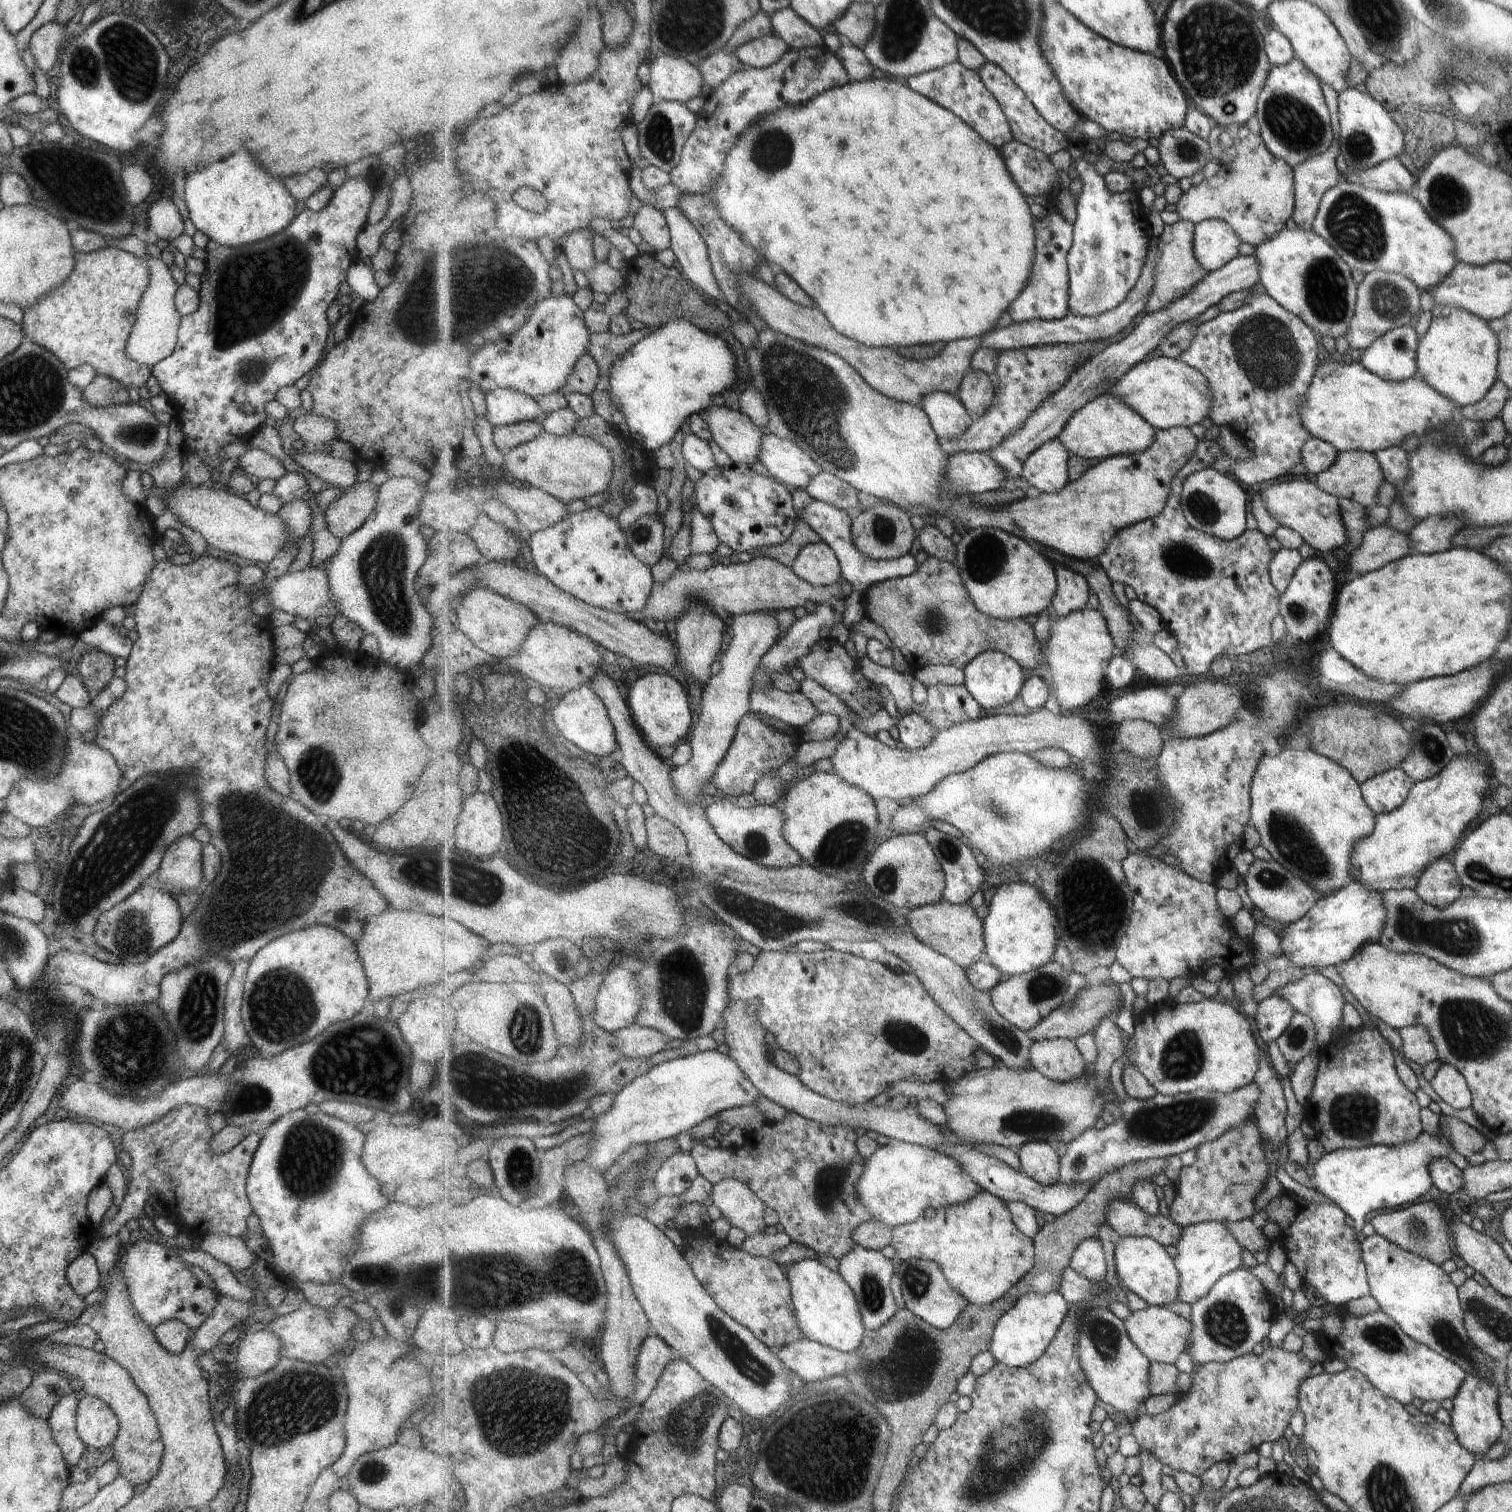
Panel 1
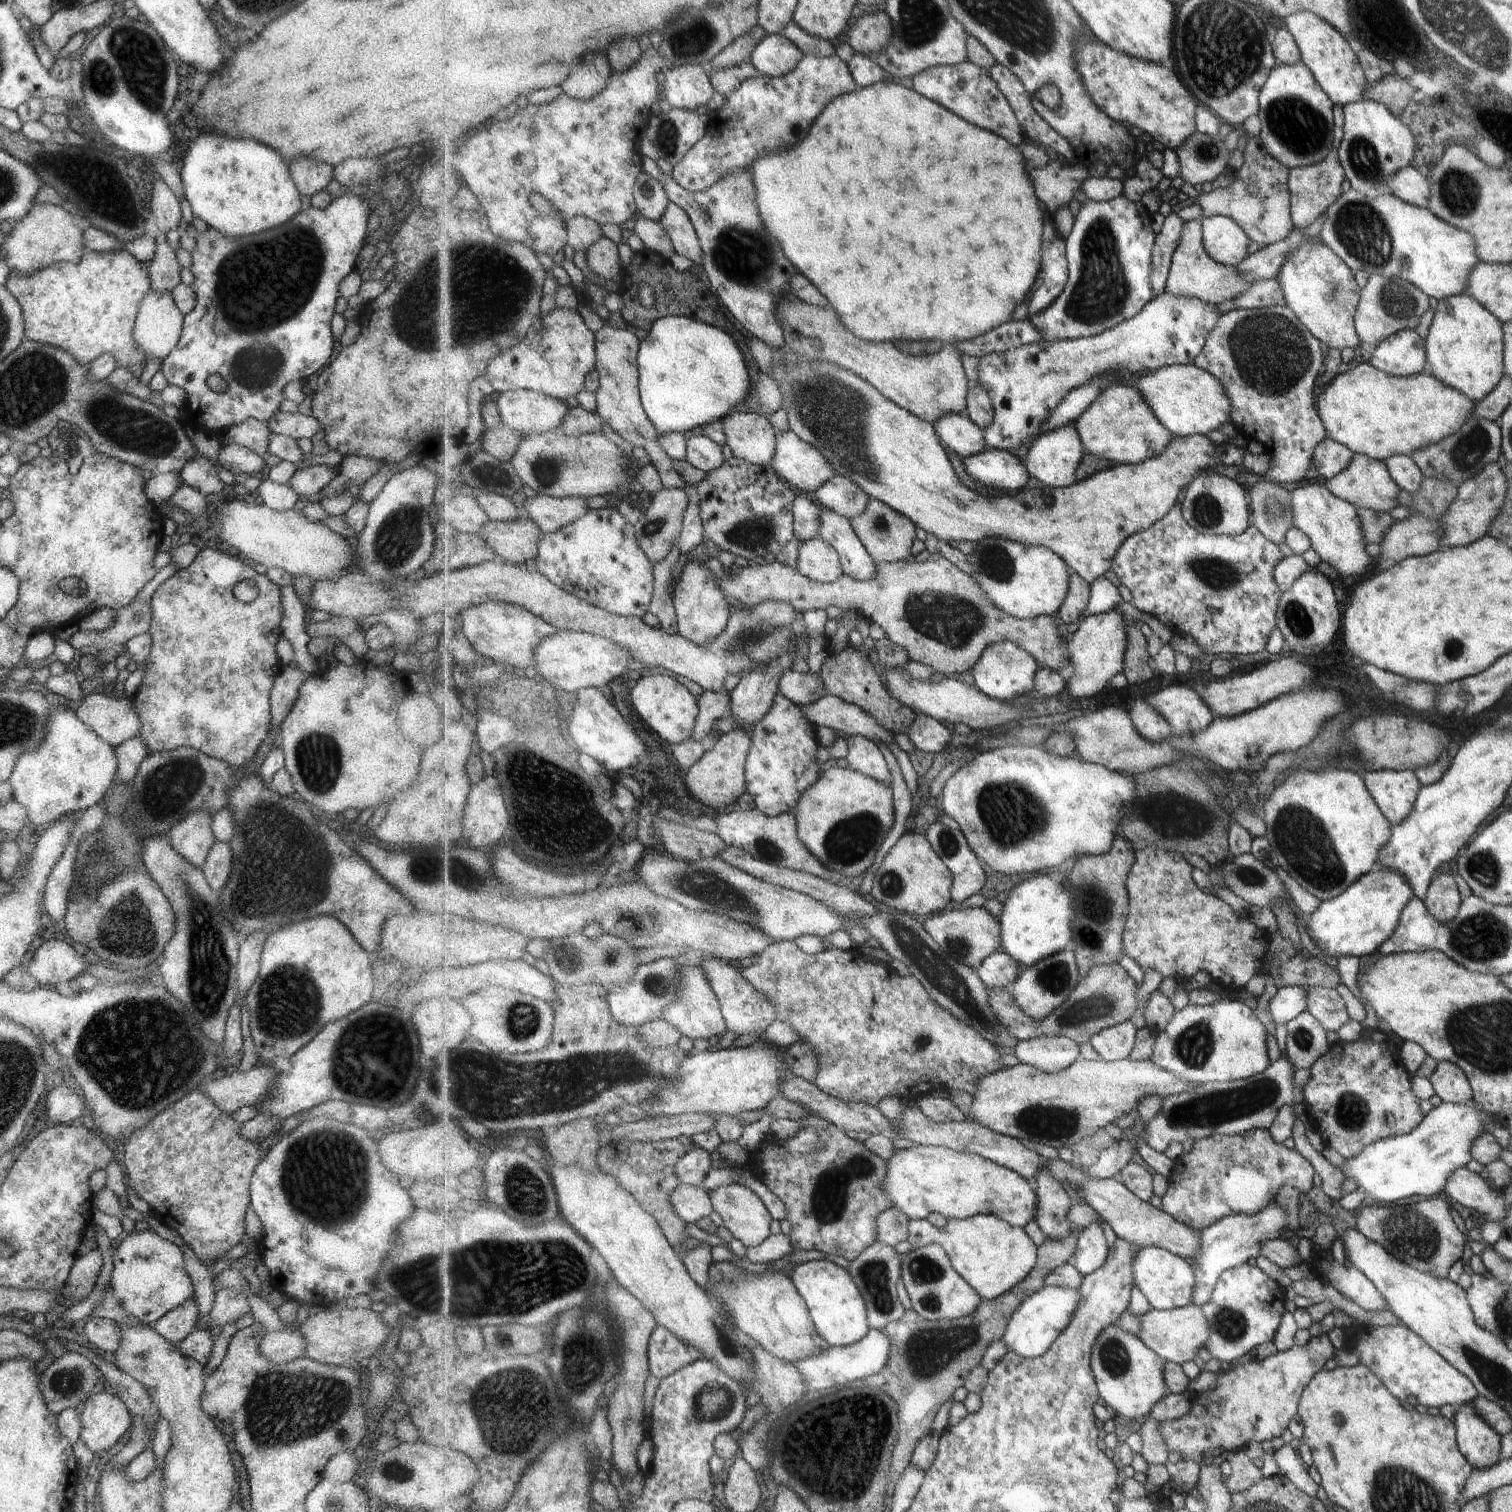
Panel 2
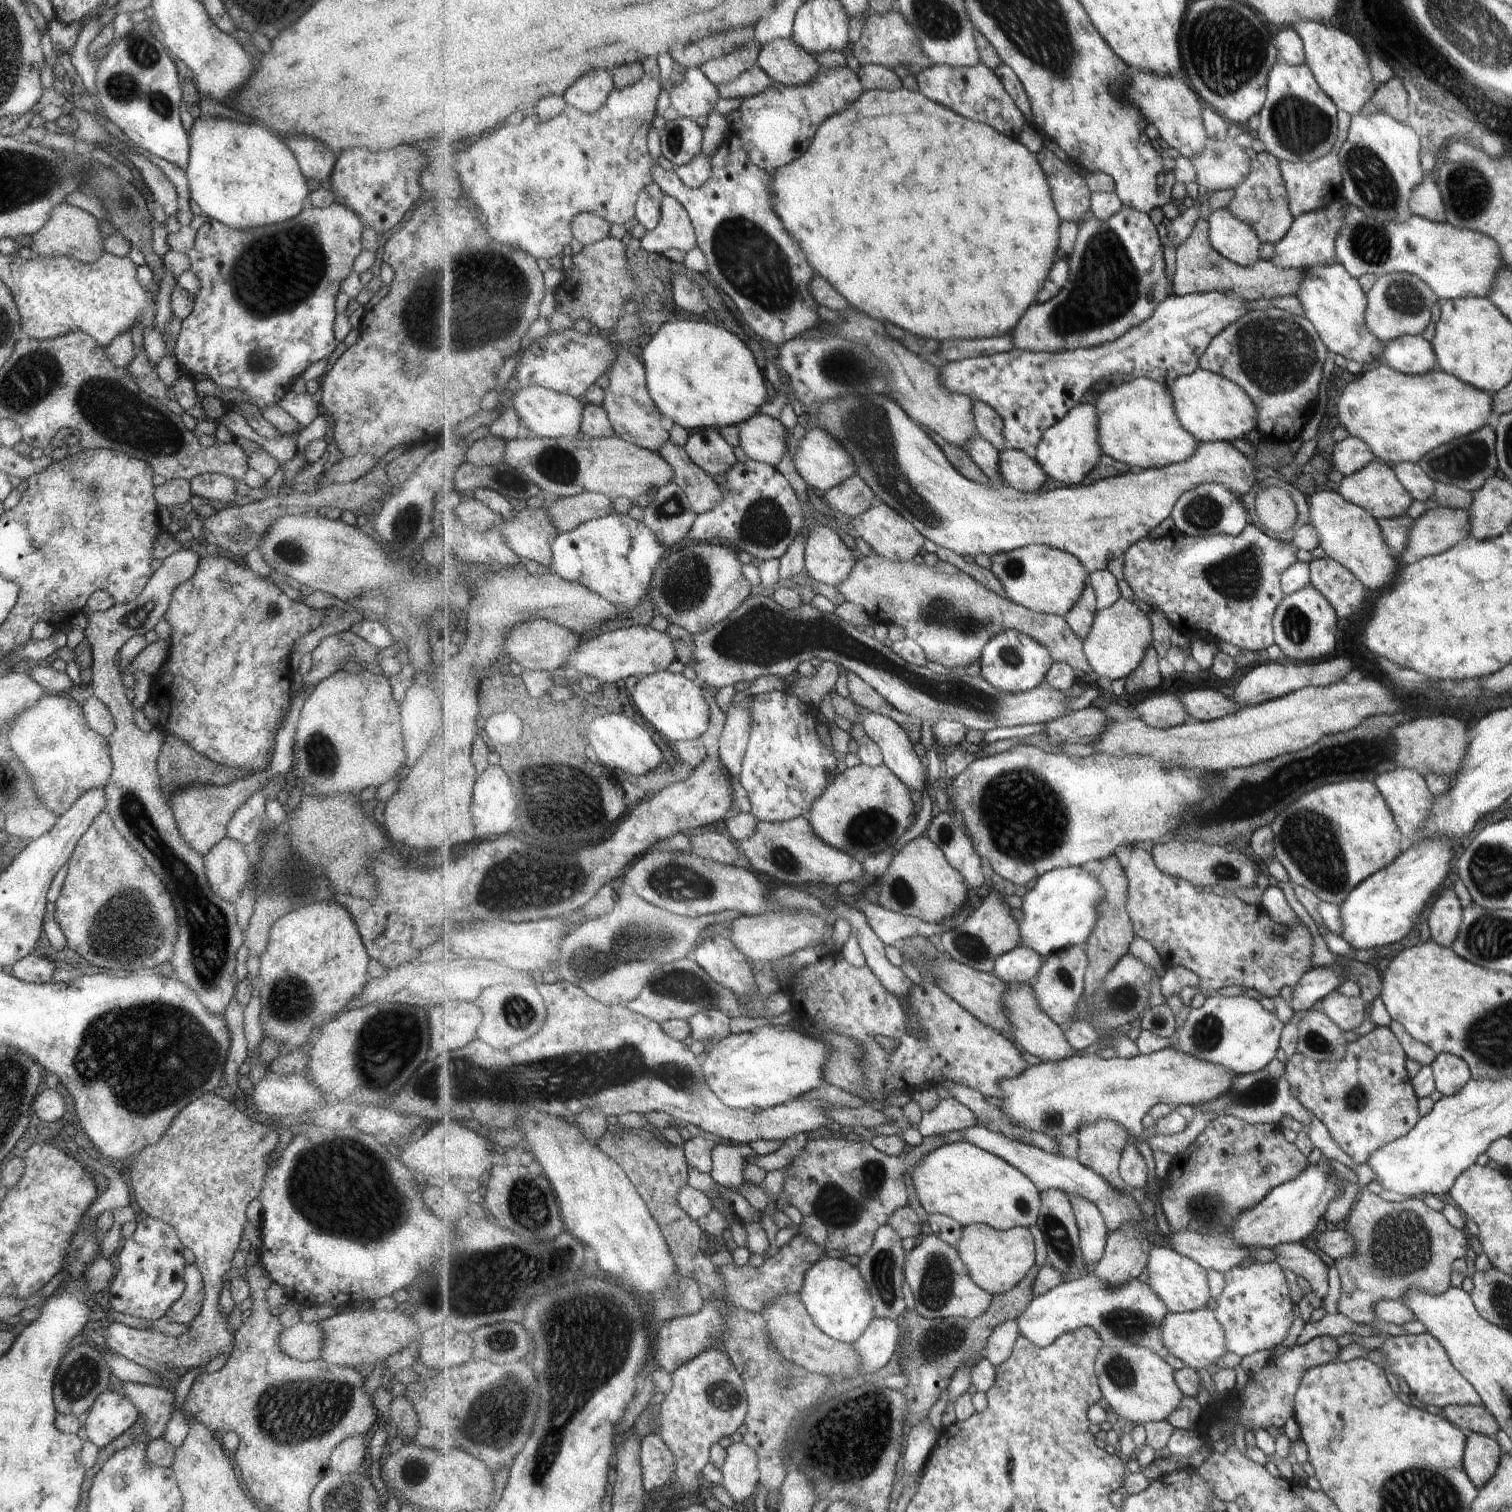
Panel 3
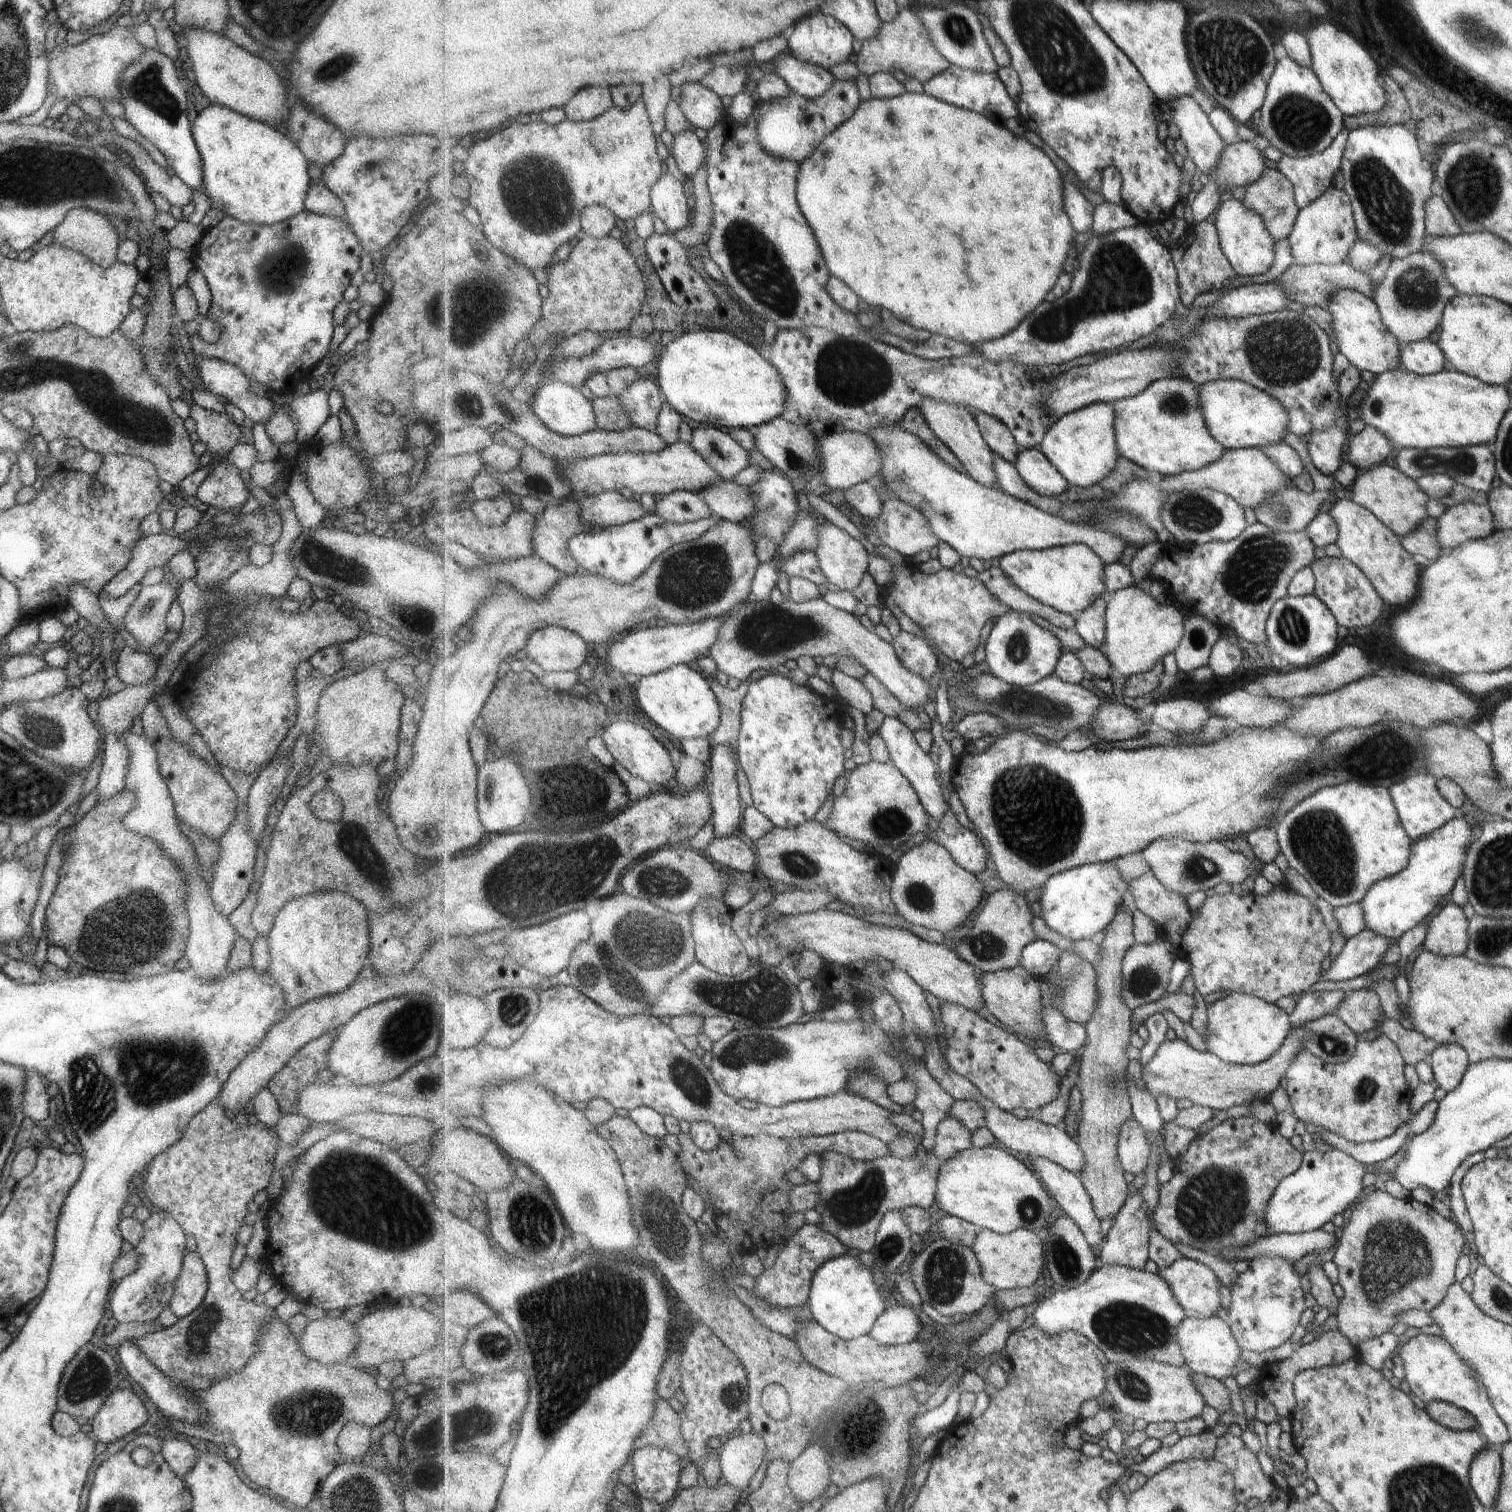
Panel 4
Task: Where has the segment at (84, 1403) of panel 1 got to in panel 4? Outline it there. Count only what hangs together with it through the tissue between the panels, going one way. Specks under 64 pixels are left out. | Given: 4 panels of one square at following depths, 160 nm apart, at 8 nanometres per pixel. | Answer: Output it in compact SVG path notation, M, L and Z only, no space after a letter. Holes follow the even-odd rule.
M131 1388L115 1389L105 1397L99 1410L90 1420L91 1430L95 1441L115 1441L139 1428L147 1420L147 1409Z

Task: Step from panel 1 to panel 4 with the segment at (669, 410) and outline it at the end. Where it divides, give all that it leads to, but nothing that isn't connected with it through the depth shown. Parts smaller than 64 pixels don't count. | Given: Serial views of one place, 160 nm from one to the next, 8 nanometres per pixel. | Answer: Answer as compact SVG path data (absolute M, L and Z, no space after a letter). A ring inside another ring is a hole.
M717 329L685 332L667 344L657 361L665 400L679 414L703 425L748 429L771 422L788 409L789 390L779 369L735 333Z

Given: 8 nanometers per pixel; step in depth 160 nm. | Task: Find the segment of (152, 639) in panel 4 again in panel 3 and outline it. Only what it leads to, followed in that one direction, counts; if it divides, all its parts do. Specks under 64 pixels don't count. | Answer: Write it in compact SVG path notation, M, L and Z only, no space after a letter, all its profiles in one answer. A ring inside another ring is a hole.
M177 549L162 560L159 568L152 572L141 592L133 600L123 604L115 603L107 610L86 615L88 623L84 628L84 638L87 639L92 654L92 664L89 666L86 677L92 684L92 696L97 697L110 710L114 720L113 732L107 738L109 758L112 763L109 778L104 784L103 811L111 817L117 832L144 858L151 870L162 880L171 895L177 913L178 935L173 943L172 957L169 960L173 968L173 973L169 978L187 985L195 992L200 1003L208 1008L208 1011L223 1014L229 999L234 994L232 980L235 980L235 952L244 942L243 932L235 923L234 901L221 900L211 892L205 876L204 858L189 847L179 834L169 805L169 798L161 790L160 778L156 771L156 758L165 738L164 732L159 726L155 726L149 732L141 732L137 728L132 719L129 696L121 683L121 672L118 666L115 666L113 659L131 636L137 634L141 636L153 629L167 610L172 590L193 576L198 560L199 557L191 549Z

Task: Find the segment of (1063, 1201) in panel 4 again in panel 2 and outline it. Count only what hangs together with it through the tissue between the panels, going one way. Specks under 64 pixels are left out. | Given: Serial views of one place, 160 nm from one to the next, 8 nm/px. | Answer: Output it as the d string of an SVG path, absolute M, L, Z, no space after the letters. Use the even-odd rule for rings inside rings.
M1097 1220L1081 1230L1073 1264L1086 1277L1098 1271L1106 1263L1109 1253L1110 1247L1107 1246L1105 1232Z

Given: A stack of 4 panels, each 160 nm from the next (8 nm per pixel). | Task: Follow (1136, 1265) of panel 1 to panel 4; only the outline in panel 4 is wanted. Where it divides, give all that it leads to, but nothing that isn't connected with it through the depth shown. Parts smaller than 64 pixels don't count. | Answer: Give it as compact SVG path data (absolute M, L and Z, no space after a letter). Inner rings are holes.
M1179 1257L1169 1268L1158 1270L1186 1308L1189 1317L1217 1317L1223 1308L1221 1282L1215 1272L1199 1261Z

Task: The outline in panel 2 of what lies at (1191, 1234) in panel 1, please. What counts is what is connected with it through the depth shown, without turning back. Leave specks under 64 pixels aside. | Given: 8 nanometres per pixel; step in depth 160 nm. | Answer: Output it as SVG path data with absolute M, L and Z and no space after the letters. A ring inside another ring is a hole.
M1271 1201L1261 1211L1252 1215L1237 1213L1212 1224L1209 1228L1200 1231L1202 1246L1200 1253L1193 1259L1197 1284L1194 1290L1193 1304L1203 1306L1210 1303L1218 1280L1222 1274L1238 1264L1245 1263L1249 1258L1257 1258L1261 1254L1261 1246L1266 1240L1279 1239L1283 1228L1286 1228L1285 1208L1276 1201Z

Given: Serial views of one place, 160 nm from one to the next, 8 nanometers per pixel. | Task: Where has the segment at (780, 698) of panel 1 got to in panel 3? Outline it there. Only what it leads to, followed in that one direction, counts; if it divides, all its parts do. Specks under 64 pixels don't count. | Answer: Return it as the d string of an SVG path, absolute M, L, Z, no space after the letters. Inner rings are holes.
M838 693L831 694L831 703L835 716L839 715L848 720L852 727L860 722L868 735L882 748L884 763L910 788L910 790L925 790L928 785L927 769L924 758L915 752L914 742L908 737L905 729L891 717L880 715L873 711L865 713L858 709L851 698L840 696Z

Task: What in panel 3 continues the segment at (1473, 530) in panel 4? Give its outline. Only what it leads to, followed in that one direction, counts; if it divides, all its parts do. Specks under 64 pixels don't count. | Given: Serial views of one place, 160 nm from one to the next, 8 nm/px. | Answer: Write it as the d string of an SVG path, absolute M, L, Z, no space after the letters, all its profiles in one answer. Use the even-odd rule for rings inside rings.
M1436 507L1414 520L1404 550L1421 557L1435 556L1469 536L1466 510Z

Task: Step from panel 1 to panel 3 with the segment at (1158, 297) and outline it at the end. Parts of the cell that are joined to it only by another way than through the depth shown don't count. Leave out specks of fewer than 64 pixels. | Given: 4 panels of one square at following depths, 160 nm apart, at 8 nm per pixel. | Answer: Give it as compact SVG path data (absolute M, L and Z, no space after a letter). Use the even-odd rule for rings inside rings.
M1199 219L1191 236L1176 248L1176 269L1172 278L1172 290L1173 294L1180 297L1212 292L1232 292L1244 301L1259 298L1271 301L1284 296L1295 297L1303 281L1303 269L1281 268L1270 260L1259 259L1250 267L1235 264L1234 261L1223 256L1210 241L1209 221Z

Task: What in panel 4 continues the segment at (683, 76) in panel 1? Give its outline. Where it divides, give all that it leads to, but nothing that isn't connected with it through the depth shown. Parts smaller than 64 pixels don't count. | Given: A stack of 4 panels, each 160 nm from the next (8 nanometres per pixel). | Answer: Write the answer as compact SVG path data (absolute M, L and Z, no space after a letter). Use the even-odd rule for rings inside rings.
M685 83L677 104L694 127L710 131L722 118L723 100L710 88L698 83Z

